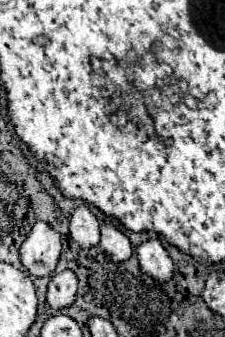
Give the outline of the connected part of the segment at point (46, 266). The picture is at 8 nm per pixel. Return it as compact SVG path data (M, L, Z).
M38 221L20 249L20 263L30 275L46 277L56 269L60 257L60 233L56 233L48 223Z

